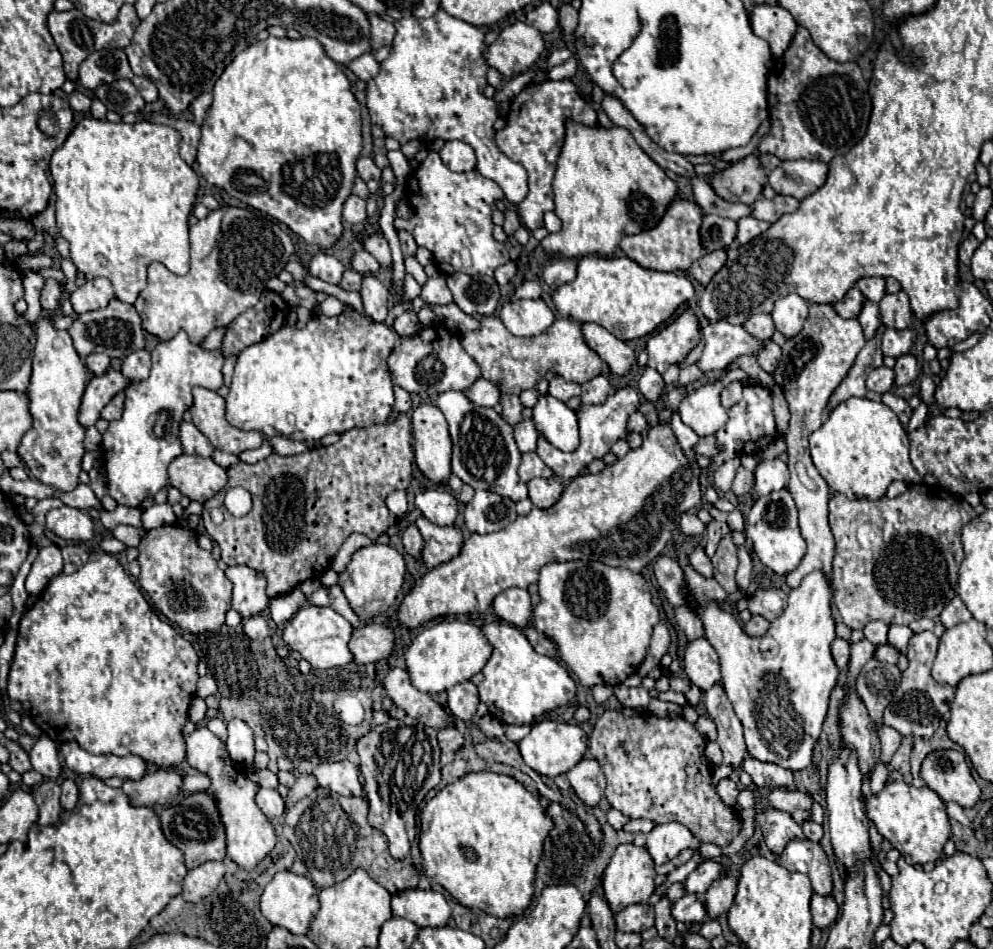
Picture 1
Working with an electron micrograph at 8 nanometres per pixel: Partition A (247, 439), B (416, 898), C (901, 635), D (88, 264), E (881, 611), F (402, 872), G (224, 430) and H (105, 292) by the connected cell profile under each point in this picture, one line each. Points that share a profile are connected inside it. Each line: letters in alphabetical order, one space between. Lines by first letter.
A G
B
C
D
E
F
H

